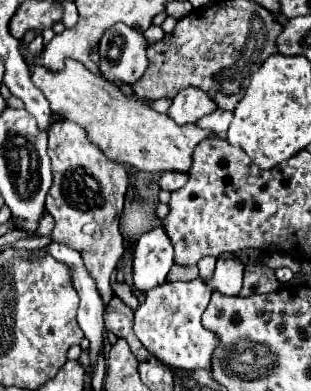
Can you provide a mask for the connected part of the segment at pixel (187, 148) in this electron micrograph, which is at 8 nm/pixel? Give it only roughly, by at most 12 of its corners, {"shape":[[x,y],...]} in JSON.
{"shape":[[73,58],[31,82],[109,160],[189,172],[213,132],[177,126]]}

